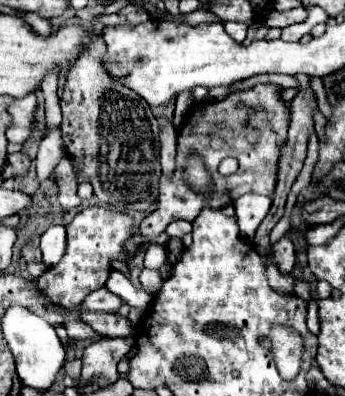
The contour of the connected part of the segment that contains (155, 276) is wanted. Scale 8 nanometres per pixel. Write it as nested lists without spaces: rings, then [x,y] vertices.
[[[143,269],[141,275],[139,275],[139,281],[141,281],[143,287],[151,287],[151,289],[155,289],[155,291],[159,291],[161,285],[163,285],[159,273],[157,273],[157,271],[151,271],[151,269]]]

